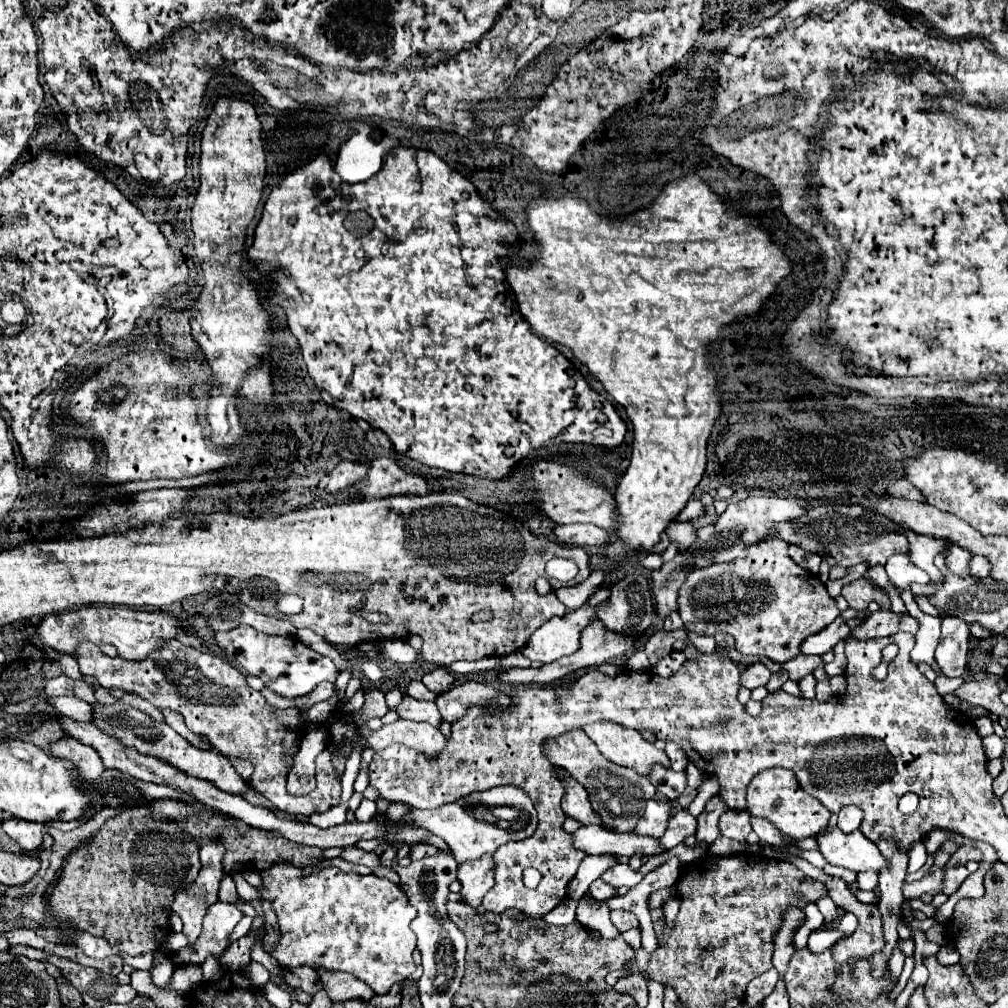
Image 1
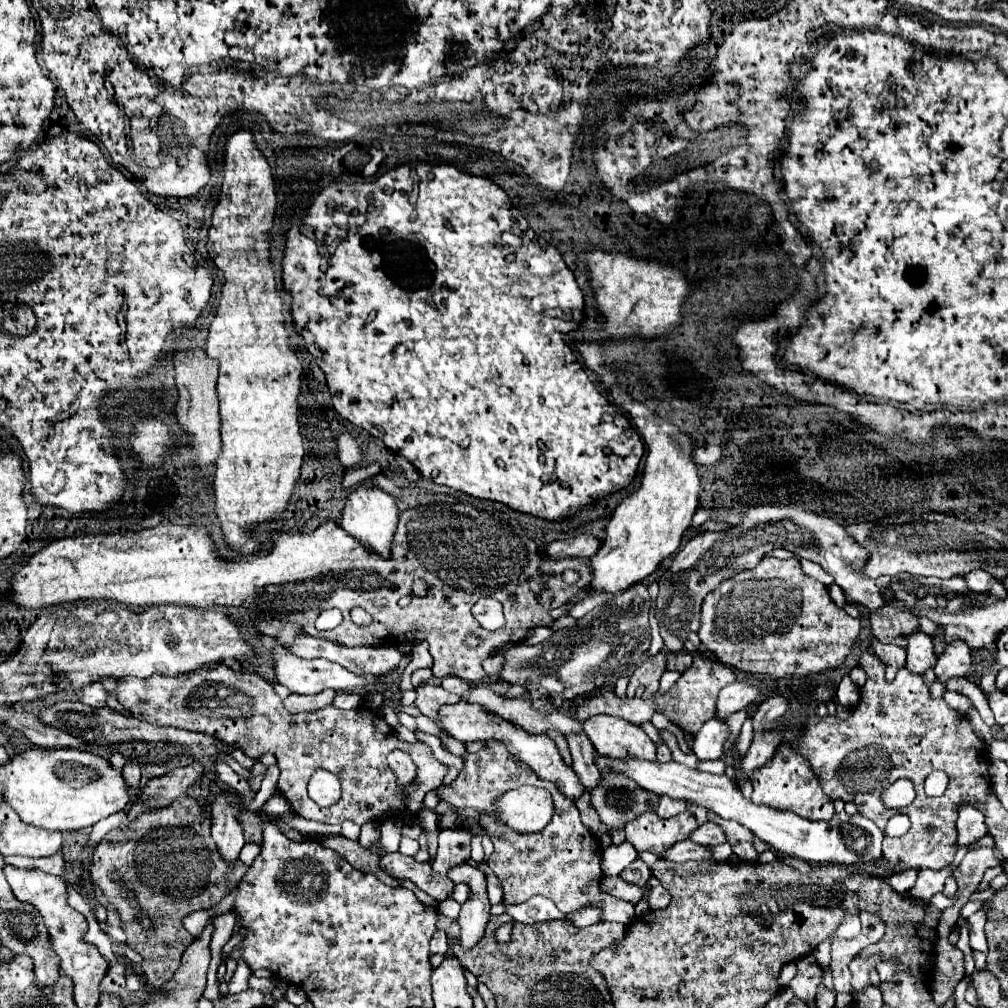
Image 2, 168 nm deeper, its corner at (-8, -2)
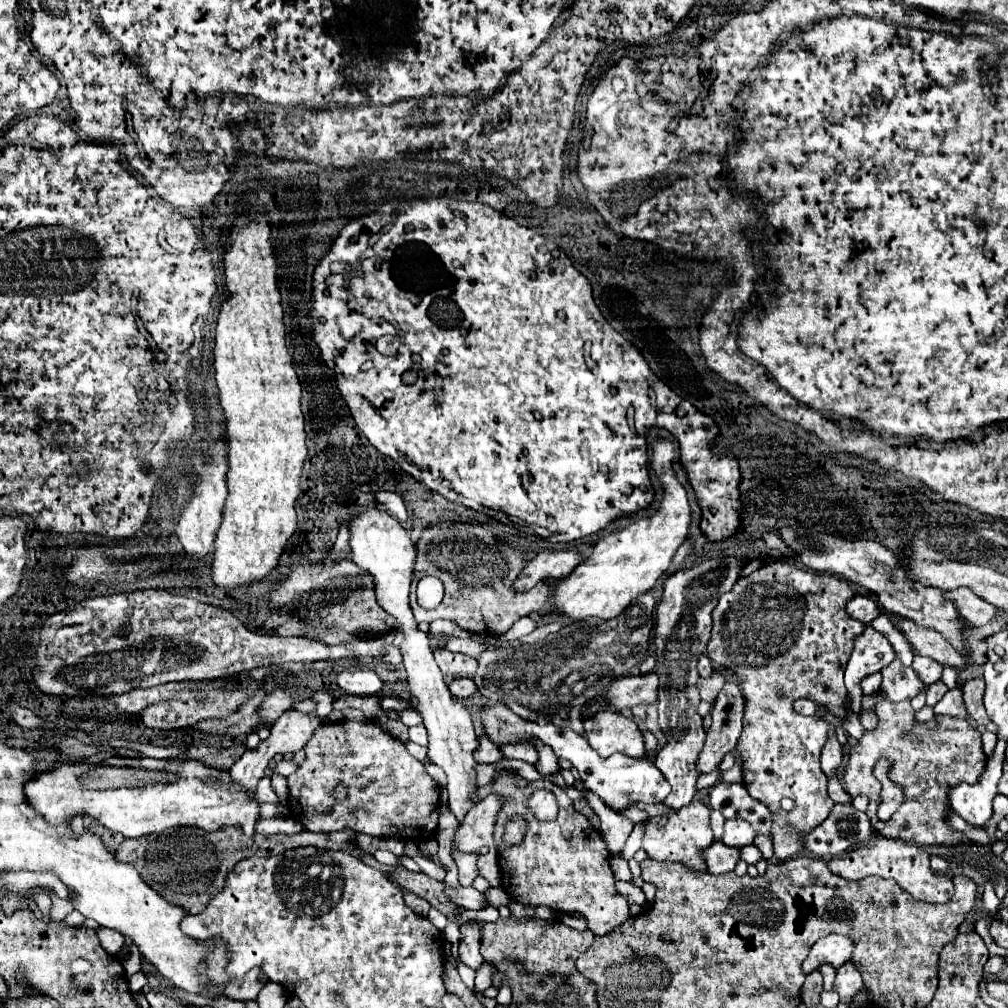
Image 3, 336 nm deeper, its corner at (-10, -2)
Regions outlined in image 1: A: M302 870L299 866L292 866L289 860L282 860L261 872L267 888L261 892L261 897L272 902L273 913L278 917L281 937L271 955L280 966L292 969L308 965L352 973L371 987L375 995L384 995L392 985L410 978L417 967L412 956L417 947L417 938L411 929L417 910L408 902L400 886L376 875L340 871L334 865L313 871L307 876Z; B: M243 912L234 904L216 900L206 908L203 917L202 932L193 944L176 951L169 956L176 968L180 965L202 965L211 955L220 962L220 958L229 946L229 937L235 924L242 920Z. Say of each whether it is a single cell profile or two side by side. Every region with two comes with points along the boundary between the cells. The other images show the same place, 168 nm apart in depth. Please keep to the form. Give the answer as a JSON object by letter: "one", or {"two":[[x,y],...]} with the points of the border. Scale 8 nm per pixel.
{"A":"one","B":"one"}

